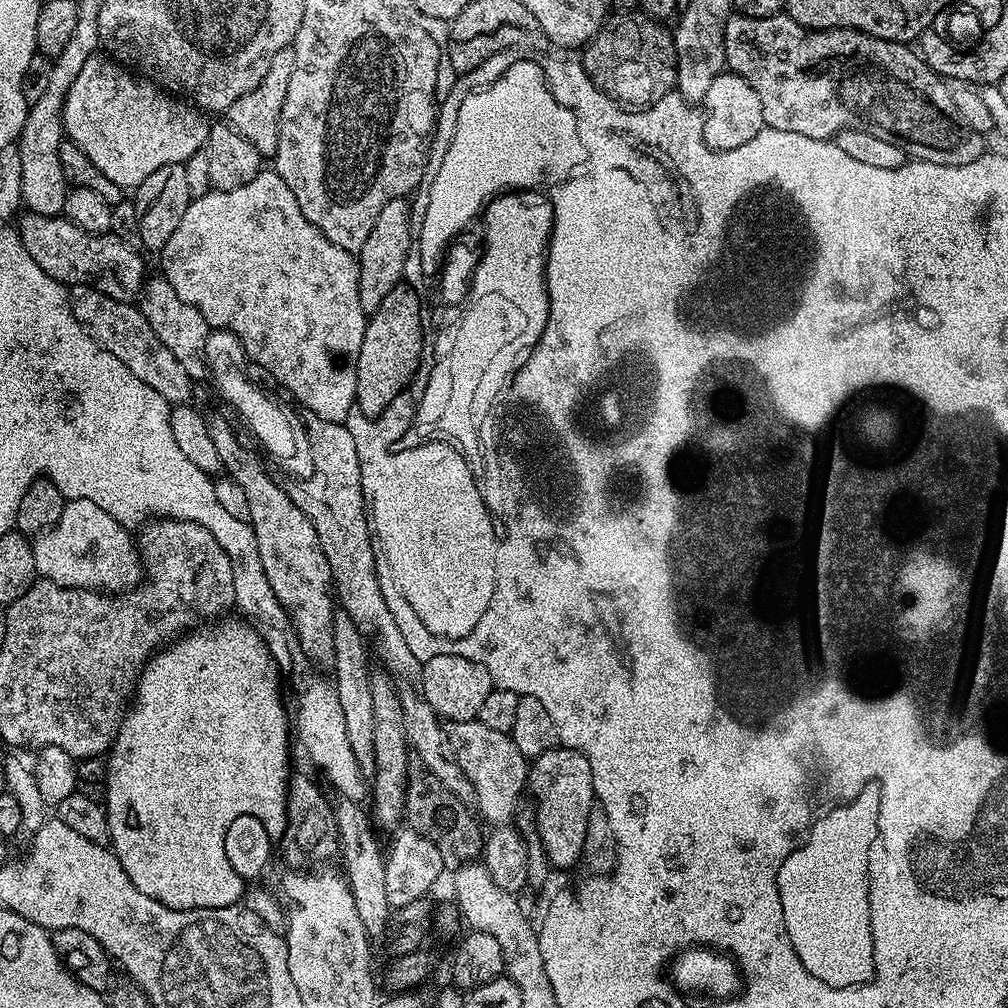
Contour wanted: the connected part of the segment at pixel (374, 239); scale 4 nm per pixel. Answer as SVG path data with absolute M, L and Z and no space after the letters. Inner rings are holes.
M401 198L386 202L378 214L378 222L374 222L374 230L370 230L370 238L362 242L358 253L358 302L362 302L365 314L371 314L382 306L386 294L394 290L405 279L404 267L408 264L408 251L414 248L414 216L407 199Z

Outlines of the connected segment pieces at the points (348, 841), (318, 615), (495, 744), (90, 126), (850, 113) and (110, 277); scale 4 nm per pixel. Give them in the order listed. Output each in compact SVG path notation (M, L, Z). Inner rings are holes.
M344 806L348 808L335 809L336 829L340 831L339 859L344 859L343 873L346 875L348 889L352 891L354 906L358 906L358 918L362 918L362 926L369 937L383 937L388 928L390 909L386 898L386 870L384 862L385 853L380 850L380 844L372 837L372 828L368 825L369 817L359 812L359 807Z
M211 415L207 417L207 422L208 433L218 450L223 471L242 486L242 491L246 494L250 504L248 523L251 524L256 539L262 569L265 570L278 602L288 611L296 641L313 665L327 665L334 658L332 619L338 608L334 603L330 566L326 562L326 554L322 554L318 534L314 534L310 518L306 518L306 514L302 514L302 510L298 510L298 506L290 502L286 490L282 490L279 484L272 481L272 476L259 455L253 449L251 452L236 437L231 422L224 416Z
M479 718L475 720L457 720L451 725L448 732L448 741L452 743L452 749L456 755L458 766L462 766L462 770L466 774L466 778L470 778L470 782L474 786L474 804L478 809L479 815L492 823L492 826L504 826L504 824L513 819L516 814L518 802L525 795L526 785L528 782L528 770L530 767L529 757L522 754L522 750L518 750L518 746L514 746L511 735L507 732L499 732L498 730L490 730L490 726L486 726Z
M104 54L91 56L86 58L86 62L82 62L82 70L78 70L78 76L74 78L74 86L70 86L70 90L64 95L63 117L67 139L73 140L84 151L86 158L90 158L92 165L98 170L102 170L102 174L106 174L106 178L110 178L110 182L114 182L122 190L139 188L146 178L150 178L150 174L154 174L154 170L162 170L162 166L187 162L195 152L201 151L204 145L208 143L208 129L210 127L209 117L201 109L185 102L183 99L177 98L175 95L165 92L163 88L153 84L151 80L141 78L137 73L125 68L123 64Z
M733 14L728 17L726 34L724 35L724 63L727 71L746 78L746 82L750 82L750 86L754 86L754 94L758 94L758 102L762 102L762 118L767 127L774 130L790 130L790 134L806 134L806 138L814 138L821 142L831 141L836 133L841 132L843 128L866 130L870 134L874 134L874 138L882 138L882 142L894 142L894 146L898 146L904 151L905 157L925 160L933 166L942 168L964 168L966 162L981 159L986 152L983 135L970 130L970 126L966 126L966 122L962 122L962 118L958 118L958 110L954 110L951 87L919 54L913 49L911 52L910 49L908 44L874 38L870 34L859 32L853 28L825 28L823 30L803 28L787 14L777 14L766 18Z
M28 212L21 215L19 220L20 240L26 246L30 258L34 258L34 262L38 262L38 266L42 266L42 270L46 270L46 274L50 274L50 278L54 278L59 284L65 286L85 284L94 290L102 290L102 294L110 294L110 298L129 302L135 301L141 295L146 283L143 255L131 249L122 238L113 235L111 231L93 234L74 226L69 220L64 219L63 215L43 216L37 212Z

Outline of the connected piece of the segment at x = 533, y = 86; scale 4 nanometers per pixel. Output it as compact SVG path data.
M517 58L510 70L502 74L502 78L469 91L459 101L446 147L448 149L440 160L440 169L428 188L424 217L418 220L420 268L432 277L439 273L450 243L469 227L467 224L475 216L477 219L483 213L492 197L501 195L505 190L536 190L544 186L540 184L559 185L569 179L579 169L576 167L586 160L586 149L580 138L575 114L556 101L543 70L532 58Z

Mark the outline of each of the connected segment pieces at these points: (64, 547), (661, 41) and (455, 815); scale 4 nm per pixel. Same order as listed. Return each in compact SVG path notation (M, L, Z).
M73 500L70 506L65 506L62 518L58 518L53 528L32 540L32 549L37 573L63 588L123 594L142 580L140 554L133 533L89 500Z
M639 10L609 15L598 34L582 49L586 74L613 102L643 110L676 86L676 41L663 23Z
M412 758L408 762L408 785L404 799L404 820L407 827L418 834L430 838L446 862L453 865L473 863L483 853L485 833L480 833L481 821L474 815L473 809L450 792L434 776L421 760Z

